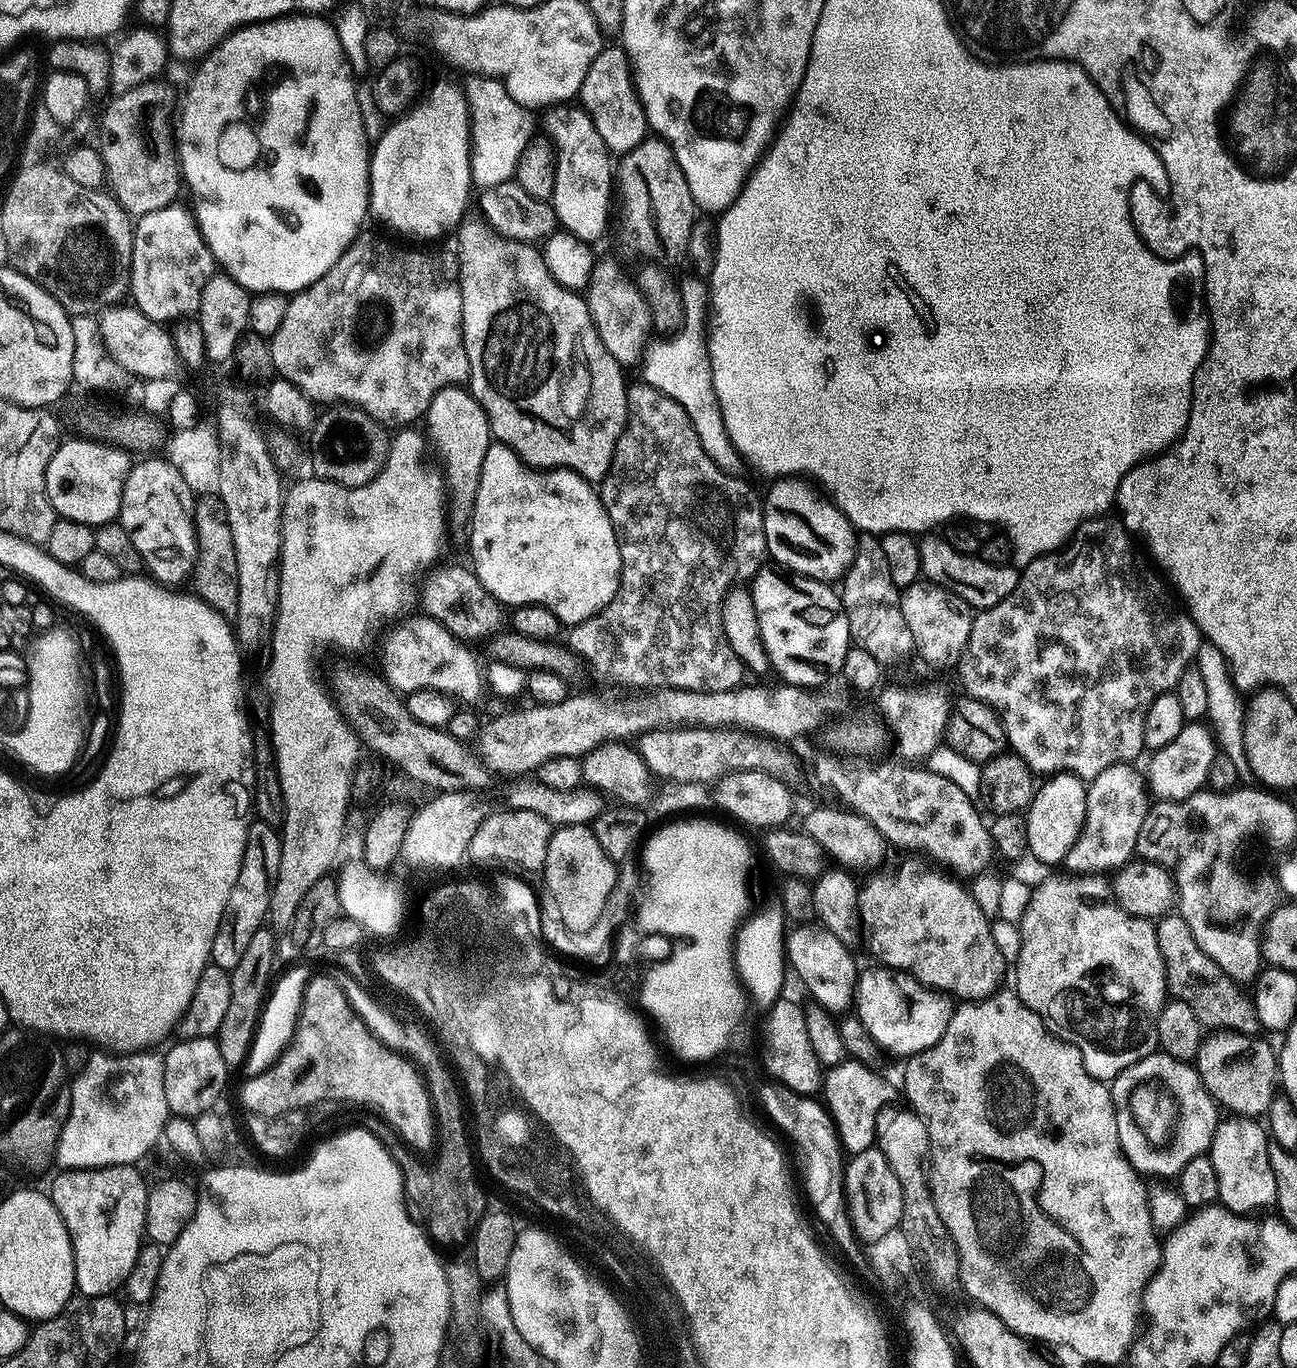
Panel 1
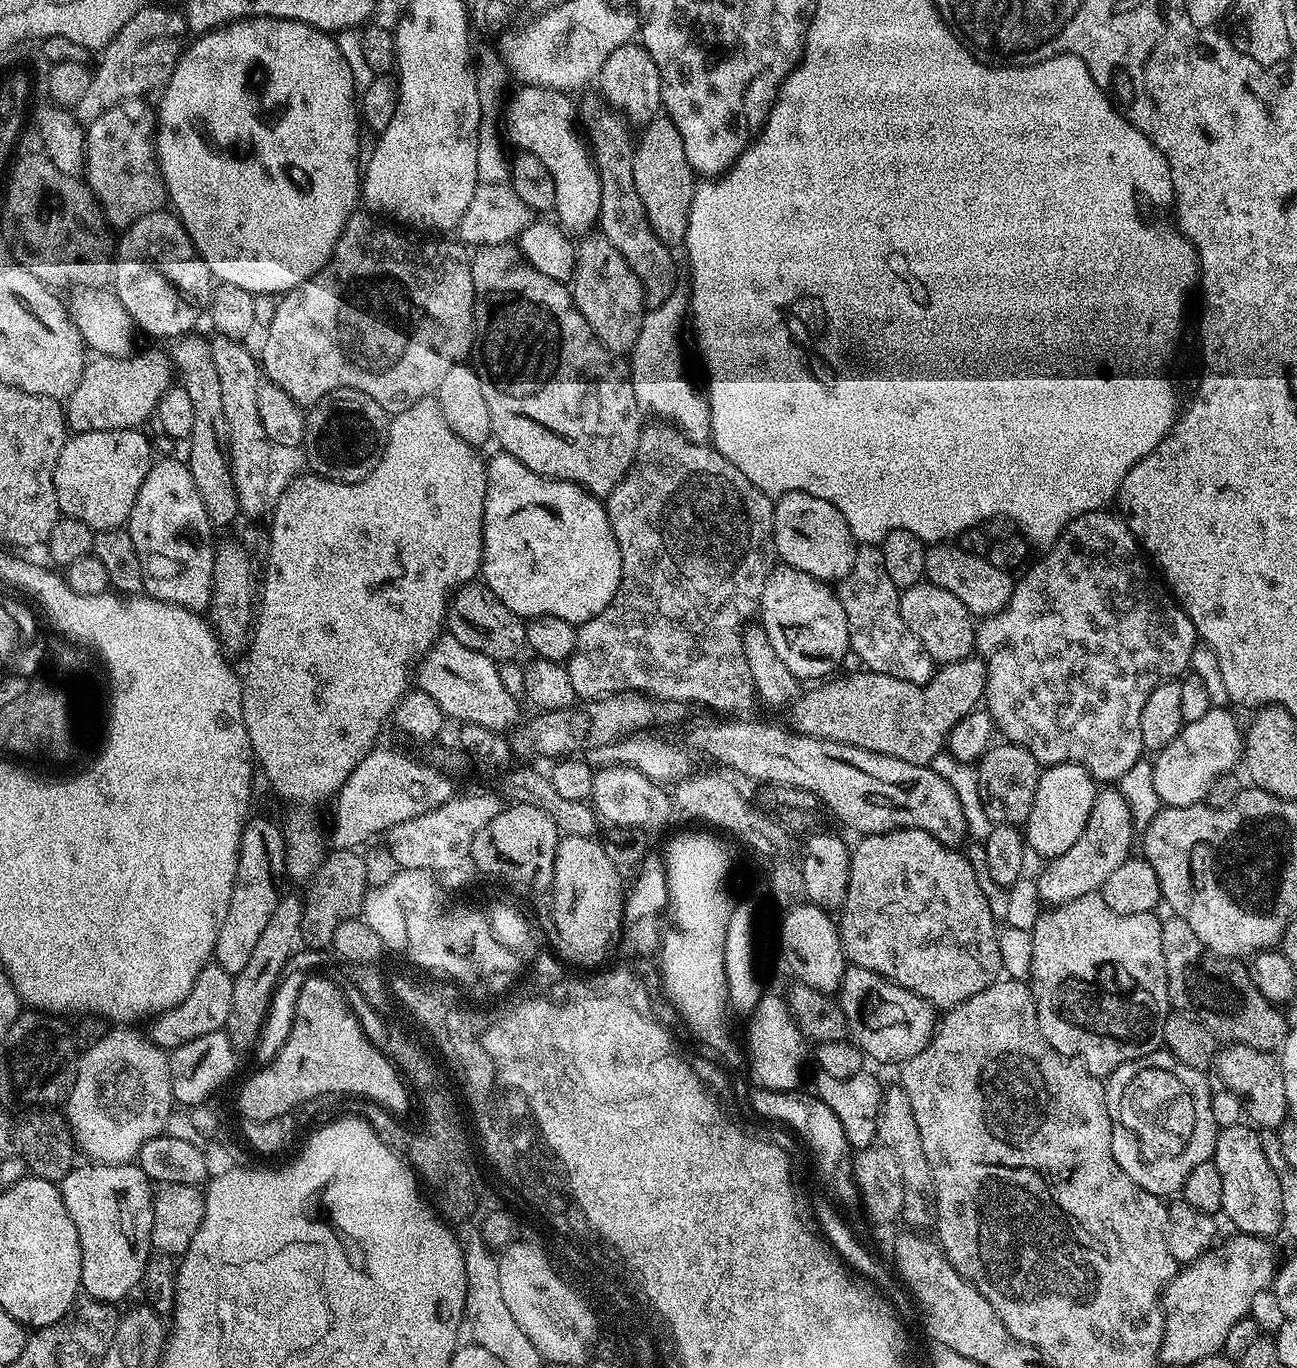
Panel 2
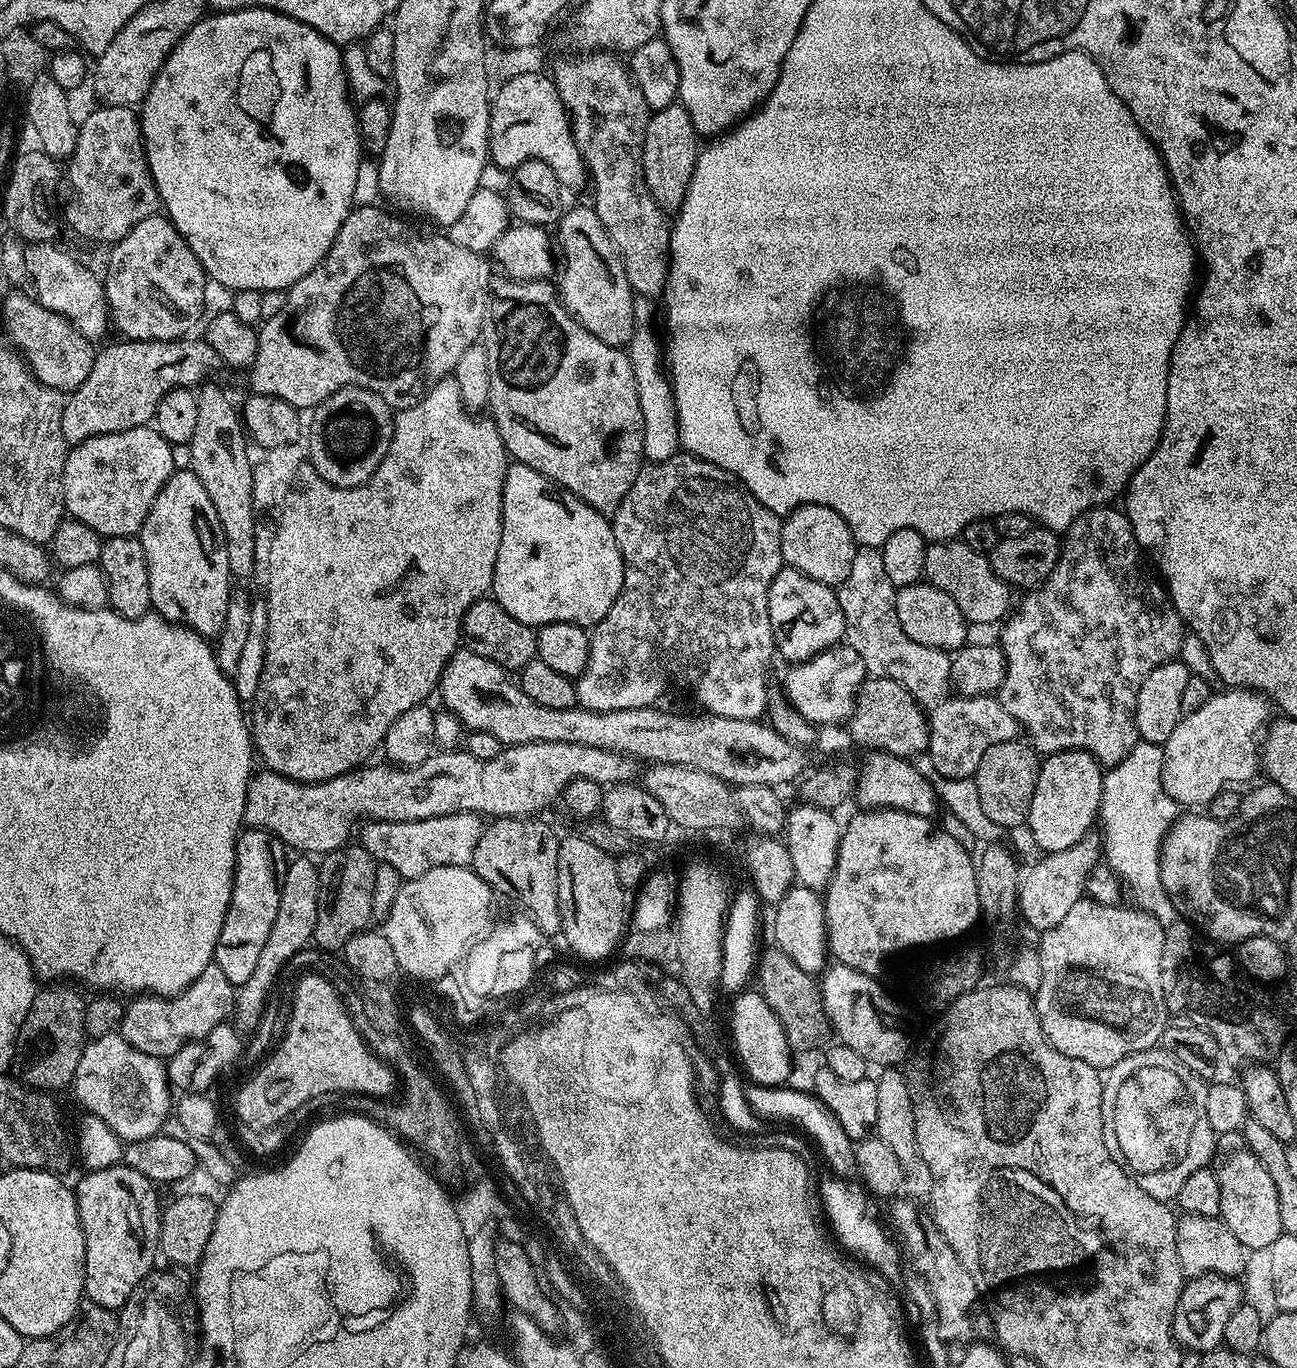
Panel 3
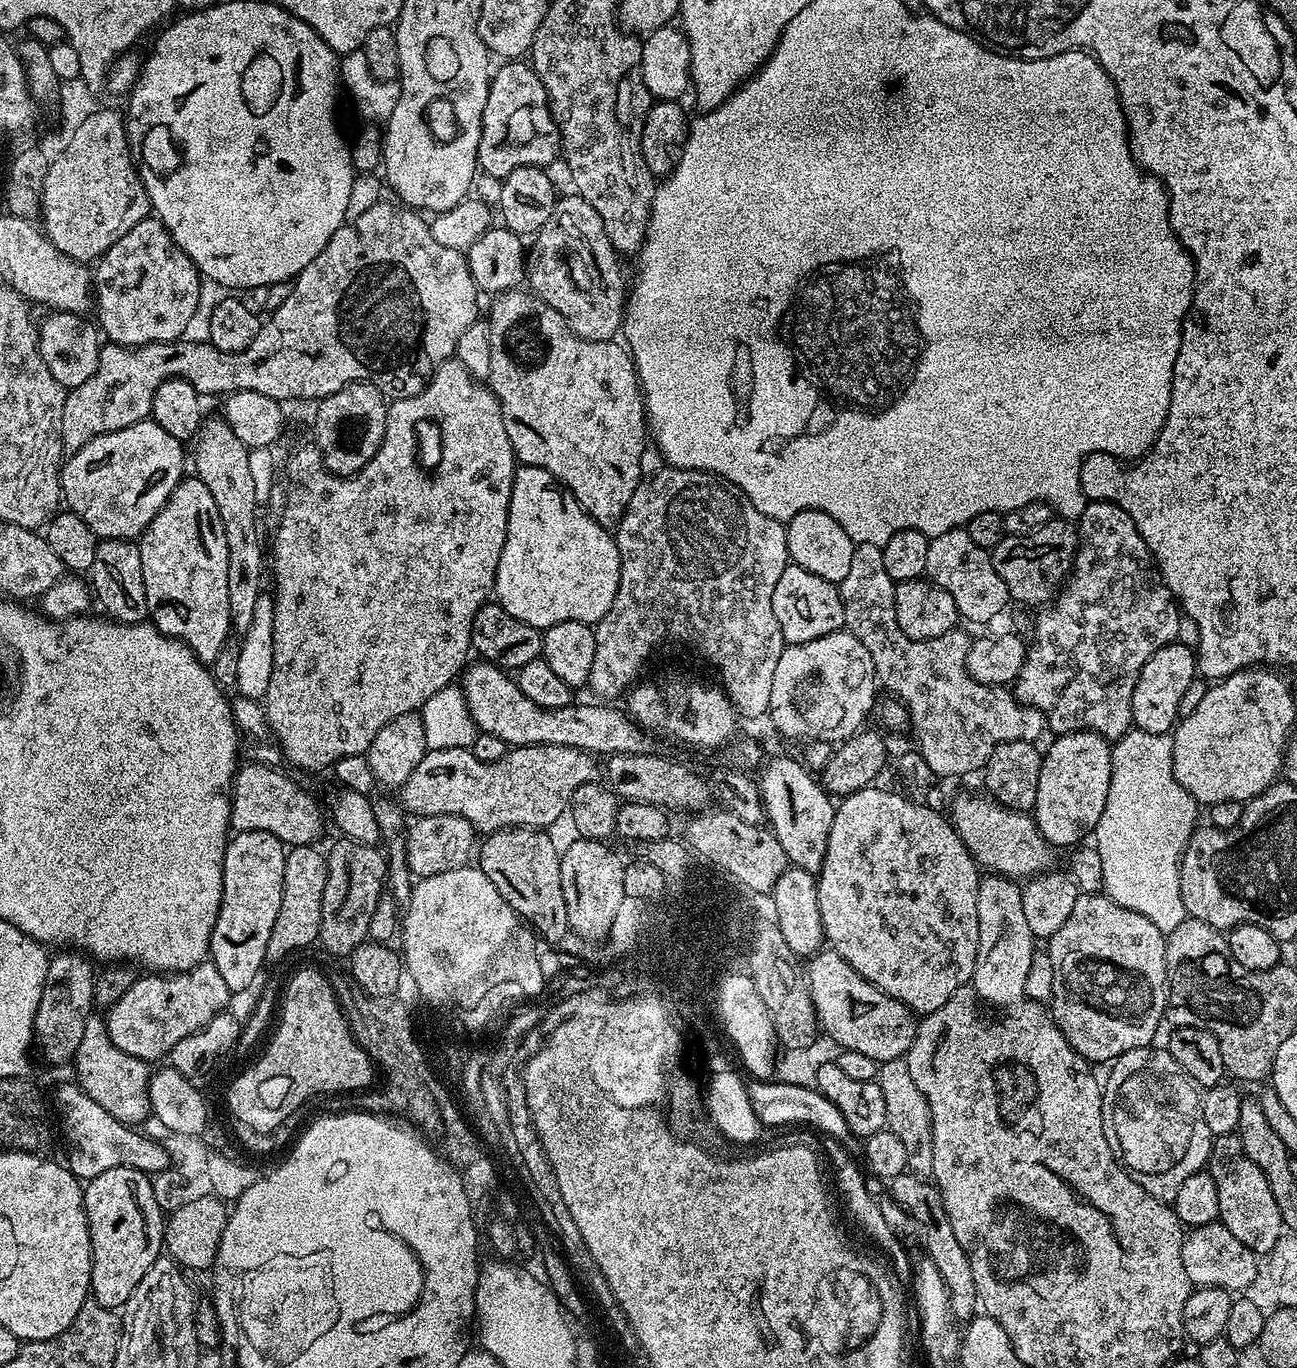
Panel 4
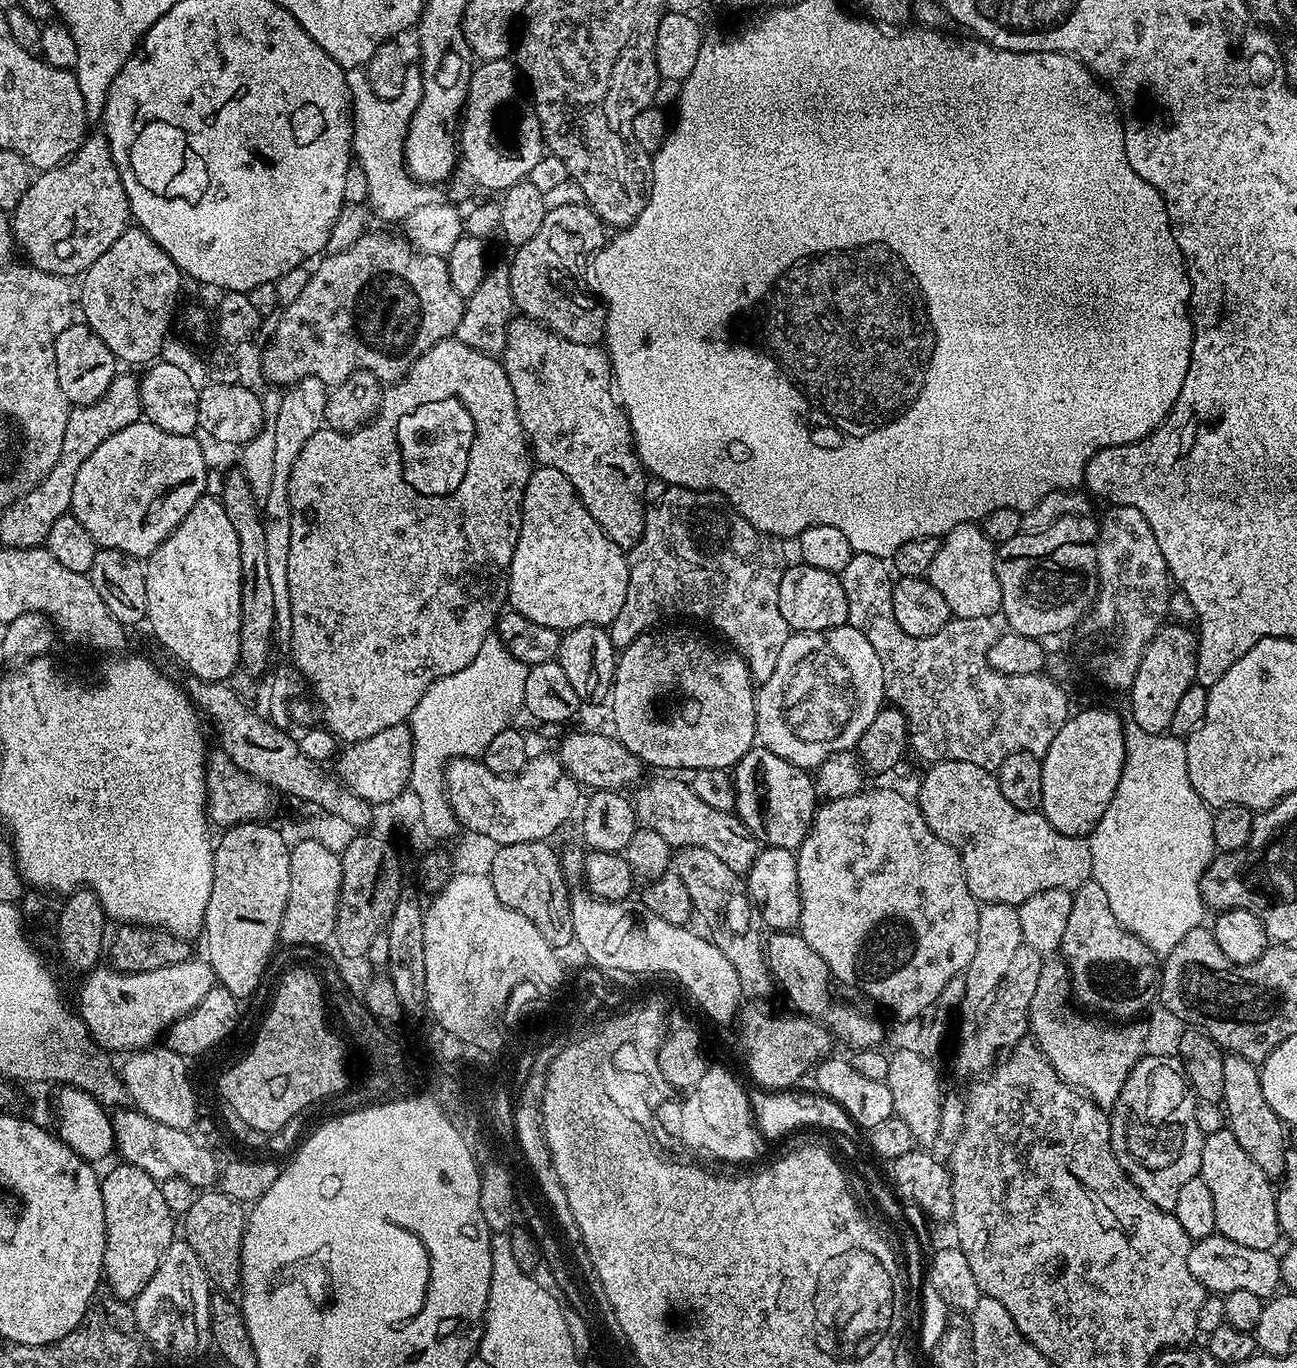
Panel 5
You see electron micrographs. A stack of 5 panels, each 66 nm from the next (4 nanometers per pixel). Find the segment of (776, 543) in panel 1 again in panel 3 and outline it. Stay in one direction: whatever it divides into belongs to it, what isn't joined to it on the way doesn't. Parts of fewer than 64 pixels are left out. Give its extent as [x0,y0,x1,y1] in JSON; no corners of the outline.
[780,504,858,586]

